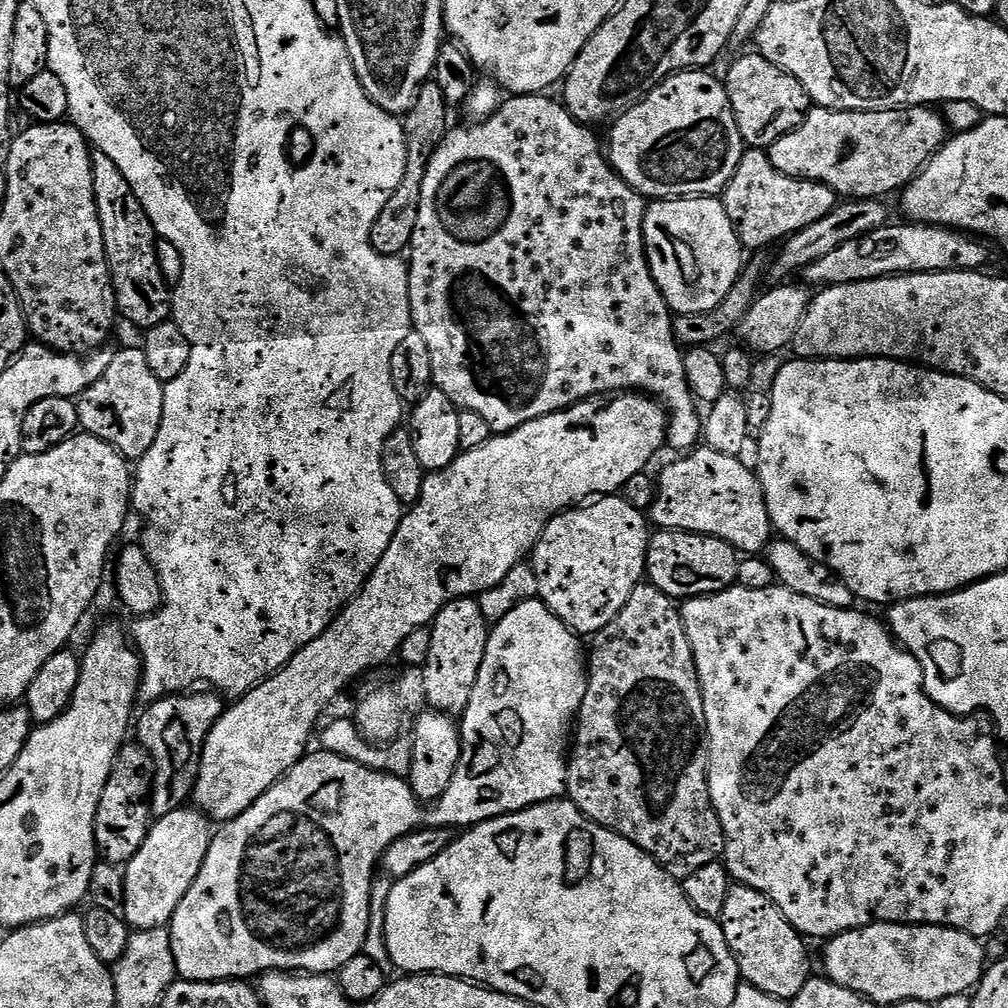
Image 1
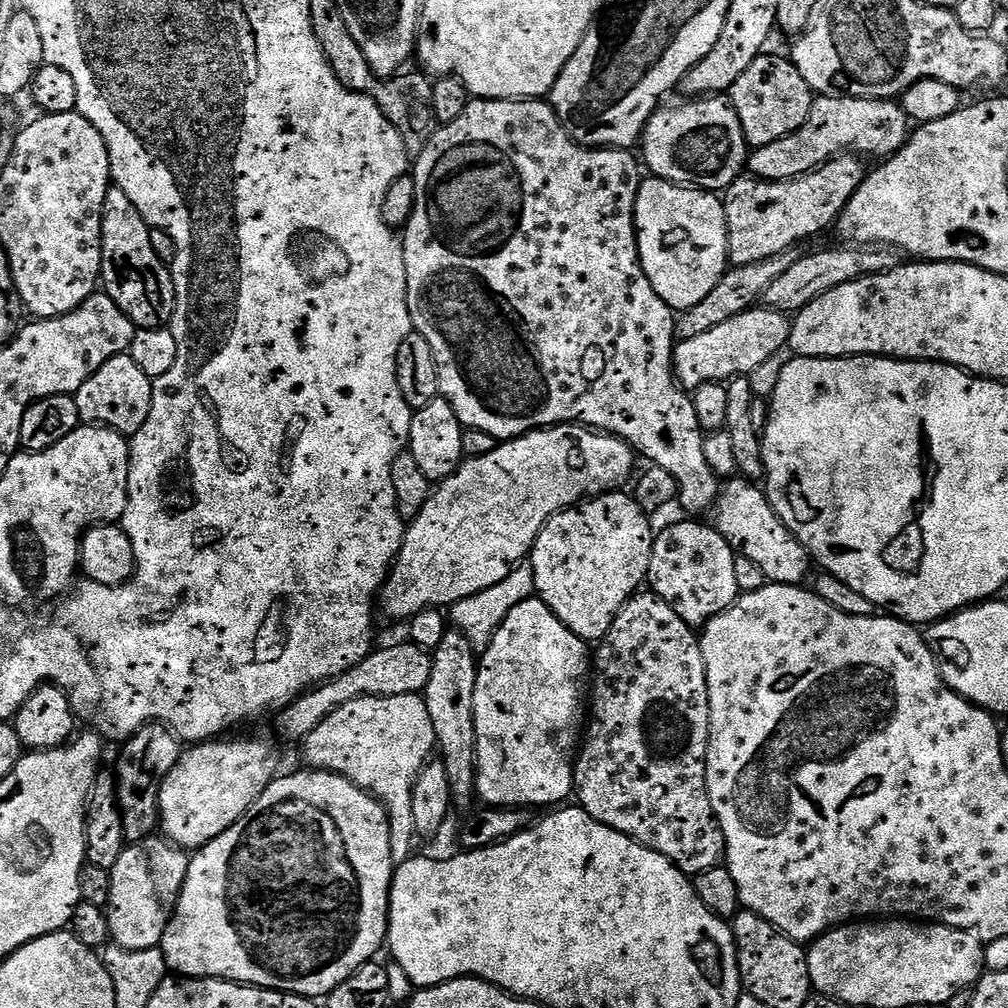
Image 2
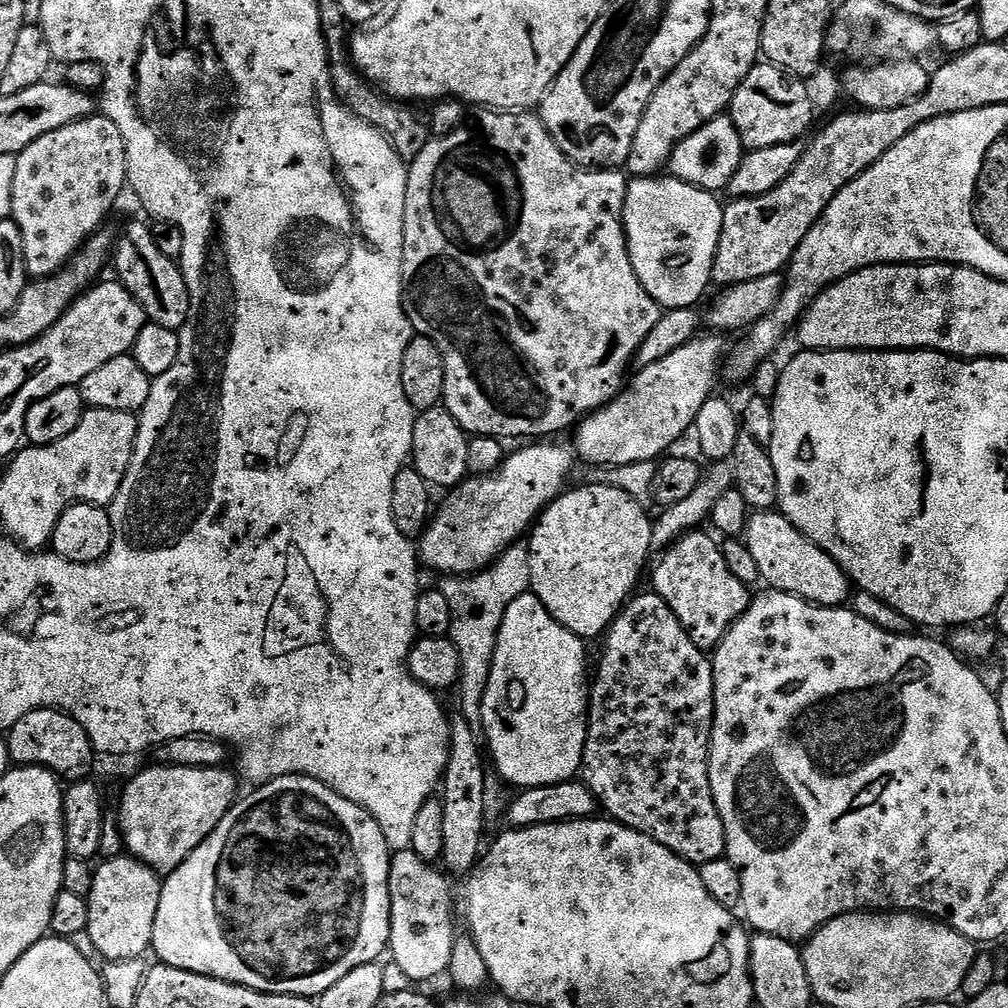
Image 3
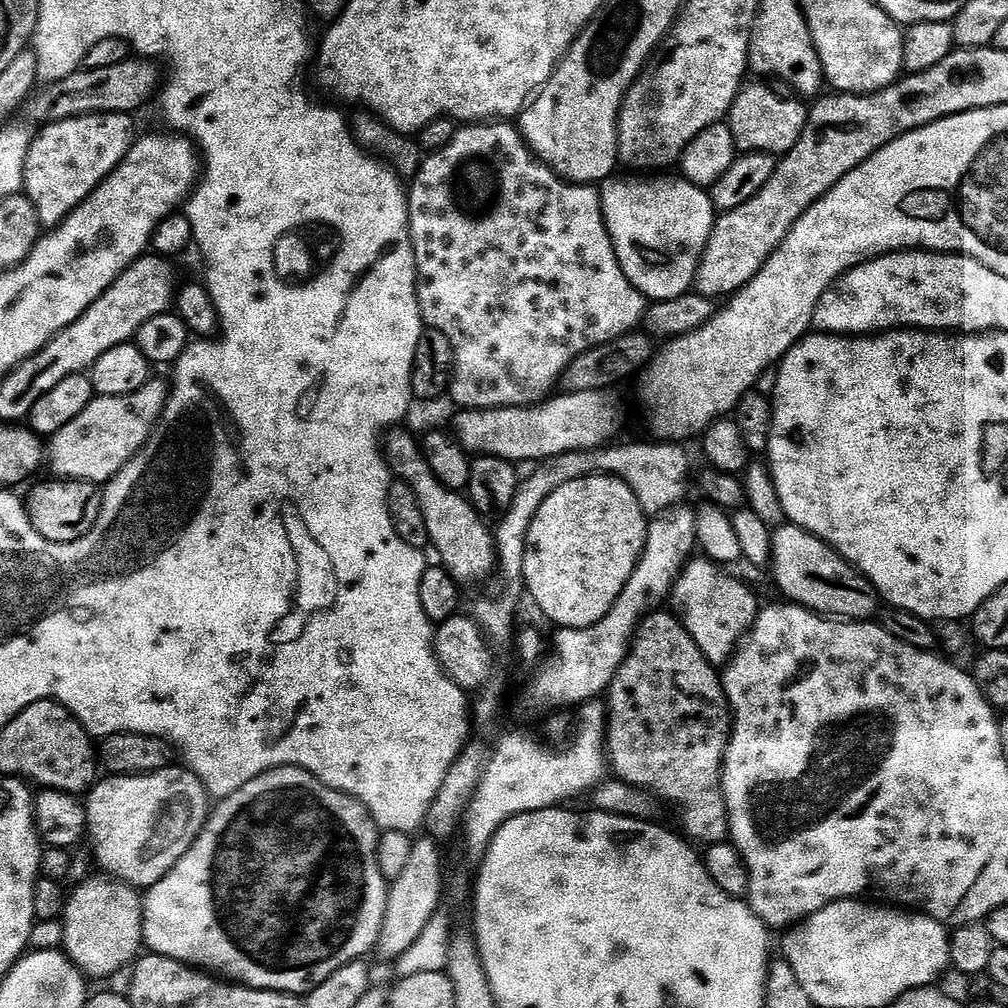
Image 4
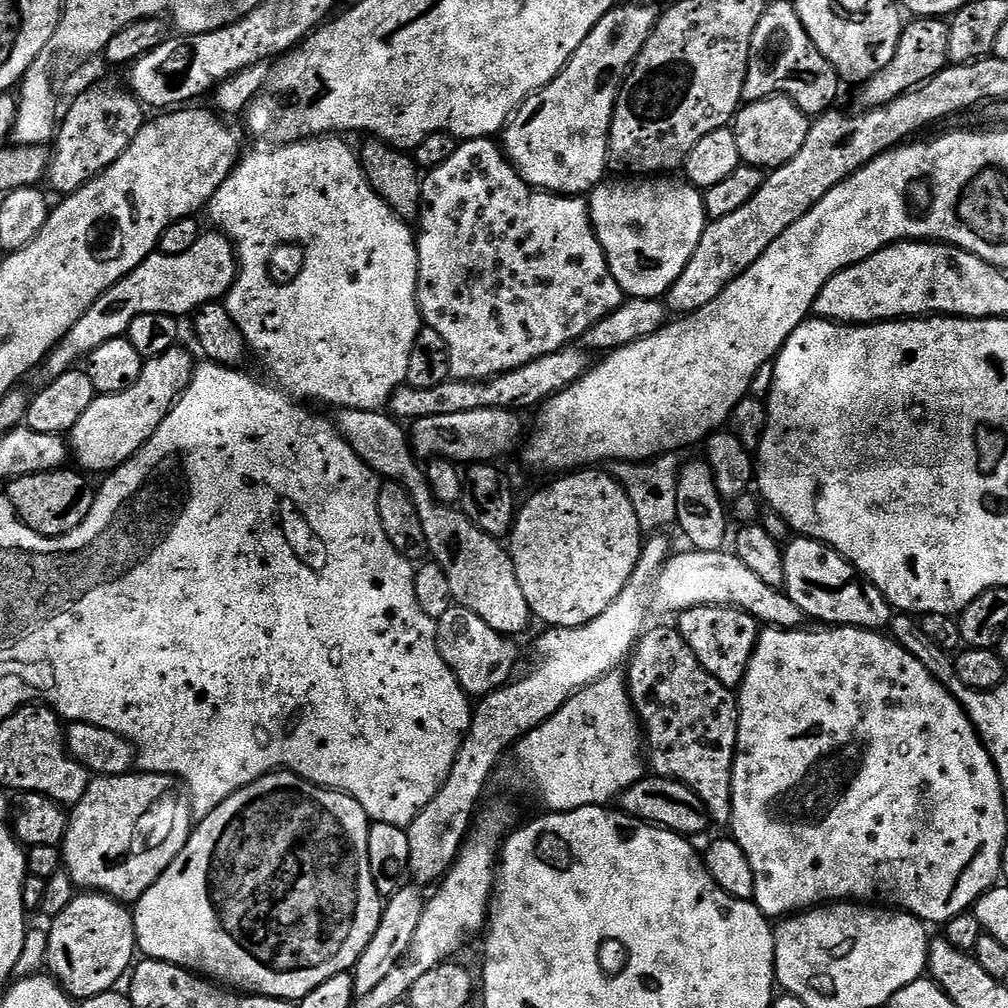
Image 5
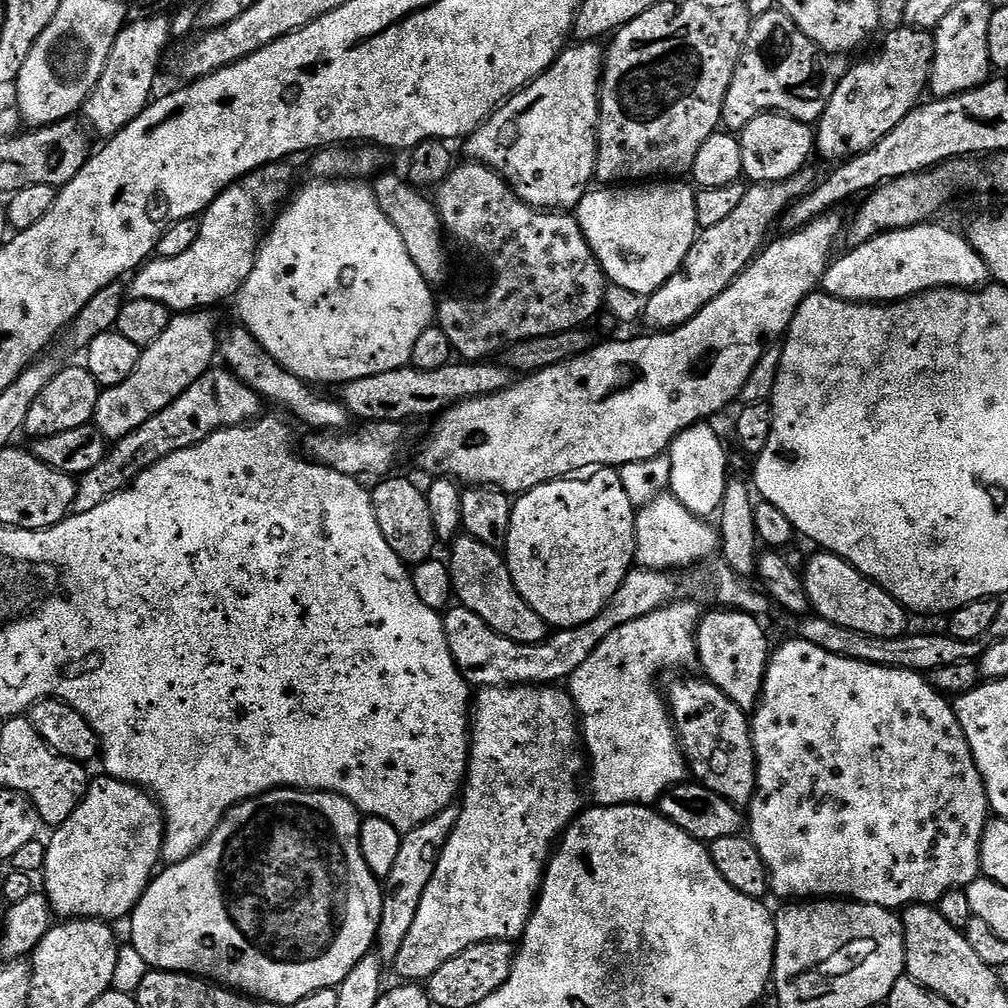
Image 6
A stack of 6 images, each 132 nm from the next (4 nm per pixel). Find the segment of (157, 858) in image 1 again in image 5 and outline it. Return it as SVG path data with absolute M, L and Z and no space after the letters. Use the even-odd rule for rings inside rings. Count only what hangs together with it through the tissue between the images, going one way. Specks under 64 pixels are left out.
M77 894L70 902L70 906L66 906L62 914L55 916L51 924L52 928L47 929L46 968L52 979L72 997L73 1001L83 1002L103 992L111 992L115 989L118 978L129 975L138 956L136 922L133 913L120 901L103 894Z

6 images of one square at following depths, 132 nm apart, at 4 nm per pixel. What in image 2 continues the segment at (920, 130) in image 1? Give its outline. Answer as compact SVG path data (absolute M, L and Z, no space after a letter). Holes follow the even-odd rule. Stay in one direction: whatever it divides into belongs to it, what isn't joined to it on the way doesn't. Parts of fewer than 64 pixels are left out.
M817 95L804 125L786 134L786 138L778 138L778 142L770 142L770 146L755 149L746 161L746 168L753 177L761 180L795 180L797 176L813 172L841 154L879 158L895 156L908 143L909 137L908 115L896 100Z

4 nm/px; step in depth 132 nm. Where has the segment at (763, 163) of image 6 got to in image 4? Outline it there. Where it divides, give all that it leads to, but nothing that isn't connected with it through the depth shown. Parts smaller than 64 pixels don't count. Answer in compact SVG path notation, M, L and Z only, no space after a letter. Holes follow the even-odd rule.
M749 83L741 87L736 100L729 110L726 123L732 132L732 137L737 149L741 153L750 152L770 152L773 156L783 157L798 142L798 138L804 133L804 126L808 122L808 108L800 105L799 99L787 100L784 96L779 96L772 88L767 88L767 83Z

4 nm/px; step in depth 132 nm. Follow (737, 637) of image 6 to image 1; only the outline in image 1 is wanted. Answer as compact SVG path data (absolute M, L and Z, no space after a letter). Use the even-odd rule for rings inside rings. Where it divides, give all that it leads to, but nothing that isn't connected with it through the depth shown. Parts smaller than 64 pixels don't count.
M660 530L648 542L647 579L677 602L690 600L693 596L712 596L733 587L739 565L736 549L713 536Z

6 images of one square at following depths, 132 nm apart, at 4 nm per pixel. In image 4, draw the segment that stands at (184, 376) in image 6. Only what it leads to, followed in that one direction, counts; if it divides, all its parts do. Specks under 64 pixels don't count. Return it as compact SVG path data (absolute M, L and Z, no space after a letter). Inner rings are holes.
M152 378L134 394L93 398L90 406L86 406L86 410L82 410L82 414L78 414L70 426L62 426L58 434L50 437L46 464L52 467L51 475L61 480L83 480L86 484L107 485L153 436L169 395L169 385Z

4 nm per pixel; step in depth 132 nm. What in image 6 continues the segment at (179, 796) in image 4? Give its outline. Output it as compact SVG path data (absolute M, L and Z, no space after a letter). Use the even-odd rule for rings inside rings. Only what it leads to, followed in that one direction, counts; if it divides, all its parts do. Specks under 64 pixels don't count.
M107 774L89 783L84 799L66 818L64 824L55 829L52 840L47 841L48 853L44 863L42 891L52 905L57 917L73 920L103 920L117 922L131 917L136 904L154 879L156 863L161 863L164 850L164 812L145 789L115 780Z

